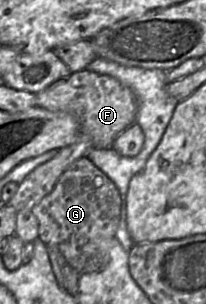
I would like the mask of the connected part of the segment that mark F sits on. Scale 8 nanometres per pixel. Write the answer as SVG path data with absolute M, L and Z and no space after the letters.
M87 69L71 72L66 78L56 81L35 95L37 107L74 116L79 124L79 135L89 136L93 149L111 148L115 138L136 122L138 102L131 89L113 77Z

